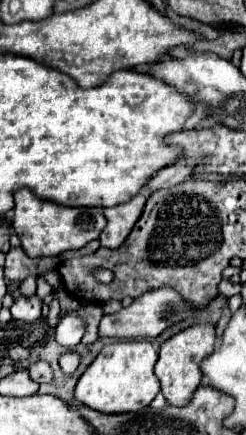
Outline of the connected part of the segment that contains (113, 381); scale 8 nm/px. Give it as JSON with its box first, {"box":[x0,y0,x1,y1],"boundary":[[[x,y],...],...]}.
{"box":[74,341,160,413],"boundary":[[[120,341],[106,345],[100,355],[78,379],[74,399],[100,413],[136,413],[150,405],[160,391],[160,383],[154,375],[154,363],[158,361],[158,349],[152,341]]]}

